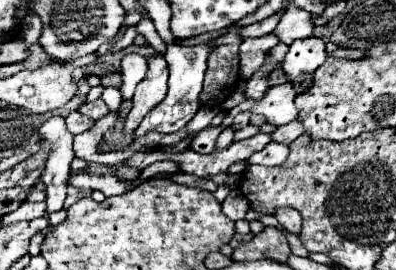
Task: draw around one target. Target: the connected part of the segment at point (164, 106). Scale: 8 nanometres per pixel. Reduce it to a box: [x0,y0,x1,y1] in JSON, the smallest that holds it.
[134,36,218,136]

